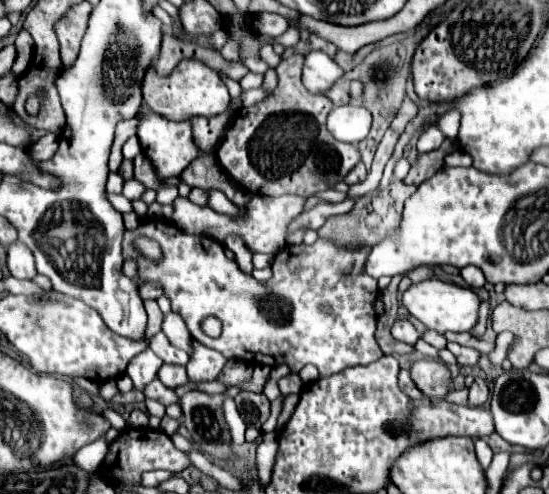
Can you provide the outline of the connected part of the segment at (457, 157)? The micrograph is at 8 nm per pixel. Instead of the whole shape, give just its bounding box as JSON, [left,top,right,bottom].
[444,152,472,166]

